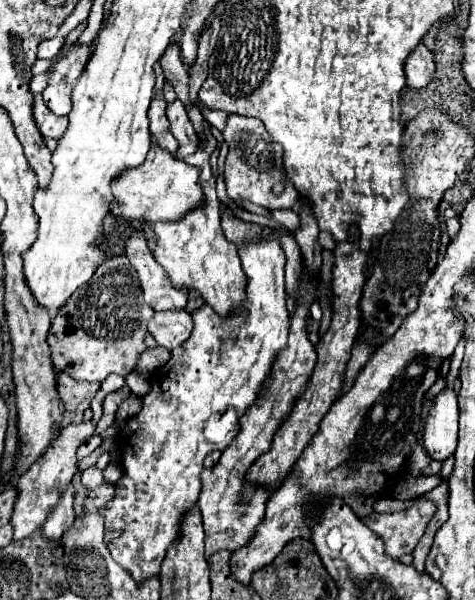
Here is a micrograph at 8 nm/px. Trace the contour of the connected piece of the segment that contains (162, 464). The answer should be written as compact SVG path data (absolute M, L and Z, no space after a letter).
M271 233L255 241L243 241L239 245L239 257L247 275L245 301L231 313L229 319L223 319L209 305L203 305L191 313L195 331L179 349L171 351L169 363L153 375L151 393L143 397L143 411L123 429L123 441L127 443L127 447L121 449L123 477L115 483L117 493L111 503L101 509L101 513L105 517L105 545L109 547L113 559L127 569L137 583L159 575L167 547L179 537L183 513L189 509L189 505L197 503L201 489L199 475L203 471L205 455L215 449L223 451L233 439L231 433L221 443L207 441L203 435L205 421L221 409L235 409L237 415L243 415L245 409L257 399L261 383L271 373L277 351L287 345L289 311L285 307L285 253L279 237Z

